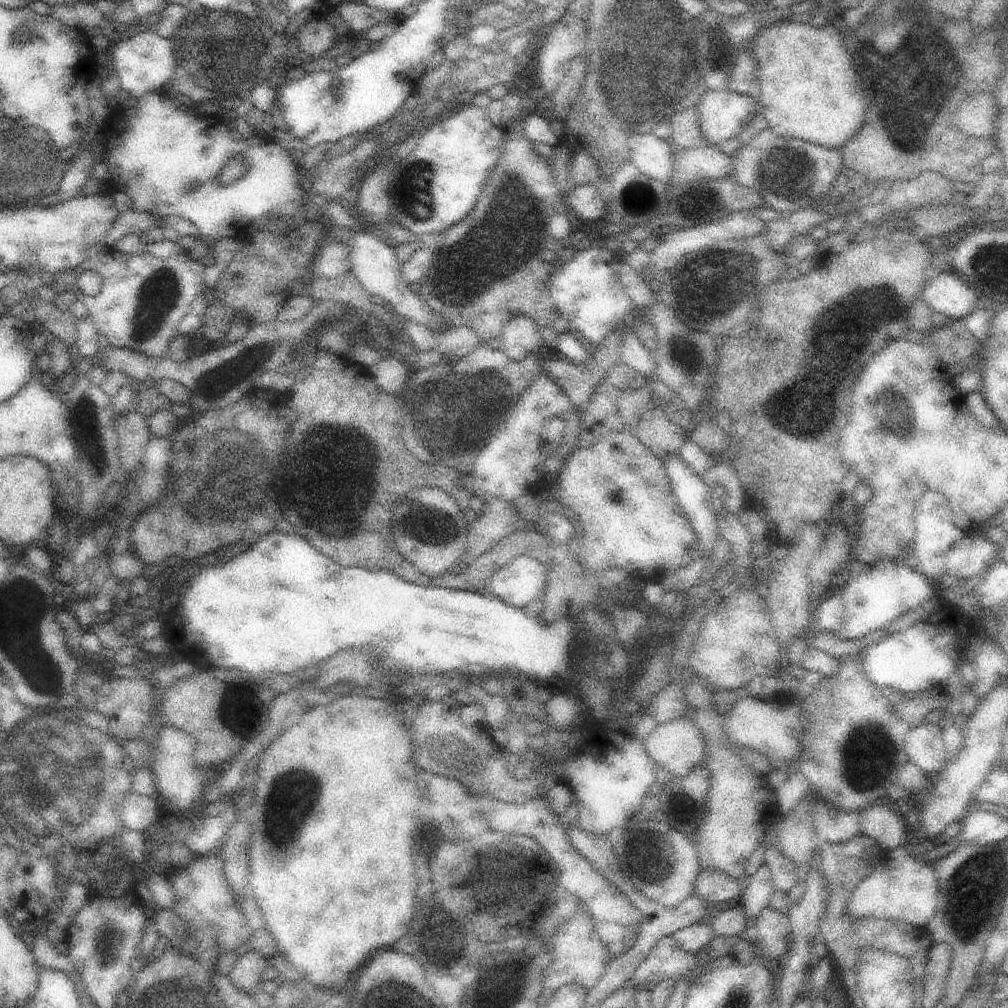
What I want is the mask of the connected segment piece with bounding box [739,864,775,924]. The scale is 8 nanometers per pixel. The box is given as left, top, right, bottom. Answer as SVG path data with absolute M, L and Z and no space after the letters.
M763 864L753 876L749 876L747 884L743 886L741 898L739 898L739 904L747 912L747 918L751 924L753 924L753 920L757 920L757 916L763 912L763 908L769 906L773 892L775 892L775 886L771 882L771 874L769 874L767 866Z

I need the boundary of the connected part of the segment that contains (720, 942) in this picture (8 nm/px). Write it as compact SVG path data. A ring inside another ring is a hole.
M667 936L667 938L659 940L659 942L651 948L651 952L647 954L645 962L641 962L641 964L637 966L637 970L635 970L633 978L631 978L631 984L637 988L637 986L643 986L645 982L653 982L653 984L663 982L663 980L673 980L673 982L675 982L679 976L685 976L685 974L689 974L689 972L695 974L699 968L705 966L705 962L711 962L711 964L727 962L727 960L731 960L731 954L733 954L733 946L735 946L735 942L737 942L737 938L715 936L715 938L709 942L709 946L707 946L707 952L709 952L709 954L707 954L707 960L699 960L699 958L695 958L693 954L685 952L683 948L679 948L679 944L675 942L673 936Z

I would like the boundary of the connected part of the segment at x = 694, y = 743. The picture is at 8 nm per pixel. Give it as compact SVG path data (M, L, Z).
M677 718L673 722L653 728L653 732L645 736L643 748L647 756L657 762L657 768L661 768L667 776L685 776L691 772L693 766L705 764L705 758L707 758L703 734L697 730L695 722L691 722L689 718Z

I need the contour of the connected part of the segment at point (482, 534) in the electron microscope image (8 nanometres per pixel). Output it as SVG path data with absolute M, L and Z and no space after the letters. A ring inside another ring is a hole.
M489 498L483 506L479 506L479 518L471 524L471 532L467 534L467 550L459 568L475 562L501 538L511 536L519 526L519 512L515 510L513 502Z

